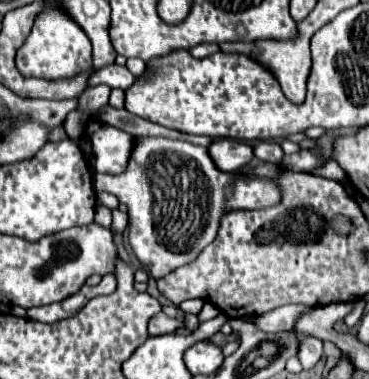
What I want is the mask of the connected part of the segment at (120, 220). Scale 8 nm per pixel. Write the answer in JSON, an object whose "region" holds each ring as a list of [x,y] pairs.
{"region":[[[115,209],[115,211],[113,211],[113,223],[111,223],[111,231],[113,231],[113,233],[123,235],[123,231],[125,231],[125,229],[127,229],[127,213],[123,213],[123,211]]]}

